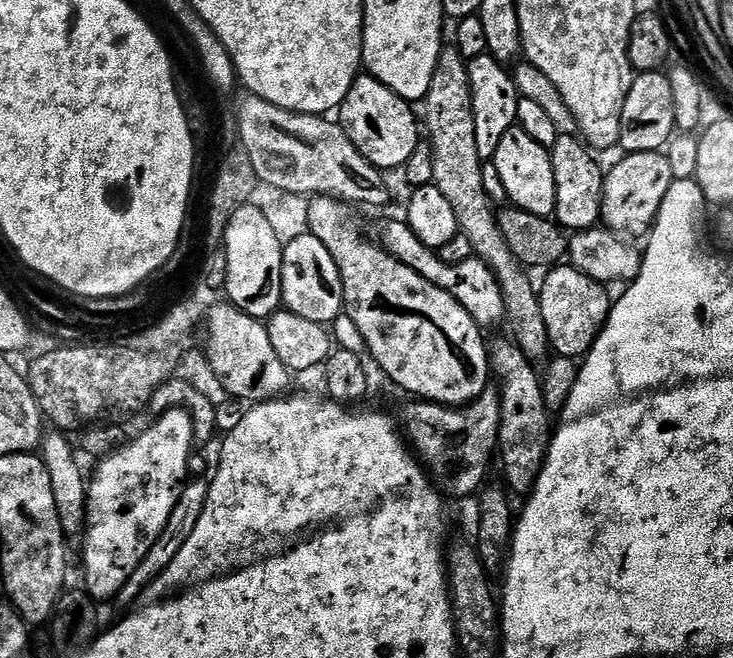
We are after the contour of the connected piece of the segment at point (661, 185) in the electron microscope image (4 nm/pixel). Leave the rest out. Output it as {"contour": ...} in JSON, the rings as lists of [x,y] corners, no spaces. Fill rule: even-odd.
{"contour":[[[663,151],[630,152],[621,155],[621,160],[606,172],[600,193],[600,220],[603,227],[617,234],[644,234],[651,229],[656,211],[674,179],[672,164],[664,155]]]}

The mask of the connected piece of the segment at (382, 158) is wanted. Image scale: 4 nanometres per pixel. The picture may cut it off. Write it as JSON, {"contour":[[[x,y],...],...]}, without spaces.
{"contour":[[[367,74],[357,75],[350,90],[338,109],[338,120],[347,134],[350,142],[360,153],[370,161],[375,168],[387,170],[404,164],[416,152],[416,147],[422,144],[422,128],[418,116],[412,113],[413,105],[402,97],[396,96],[381,80],[376,80]]]}

